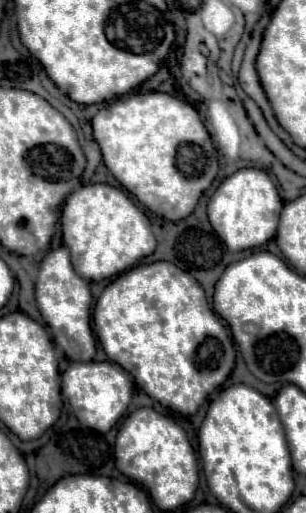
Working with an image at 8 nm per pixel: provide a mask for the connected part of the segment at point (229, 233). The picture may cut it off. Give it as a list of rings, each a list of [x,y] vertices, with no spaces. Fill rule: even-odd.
[[[244,168],[228,176],[212,194],[208,202],[208,220],[220,240],[232,252],[252,250],[272,240],[278,228],[278,214],[282,210],[282,200],[272,178],[258,168]]]

